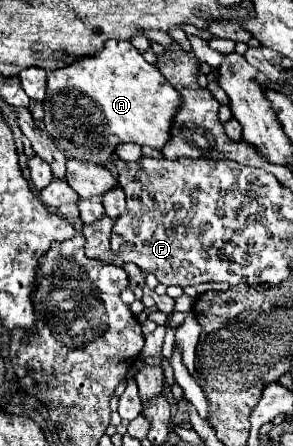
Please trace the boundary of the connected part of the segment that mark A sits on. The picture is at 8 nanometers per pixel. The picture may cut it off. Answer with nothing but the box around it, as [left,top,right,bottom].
[43,41,181,165]

